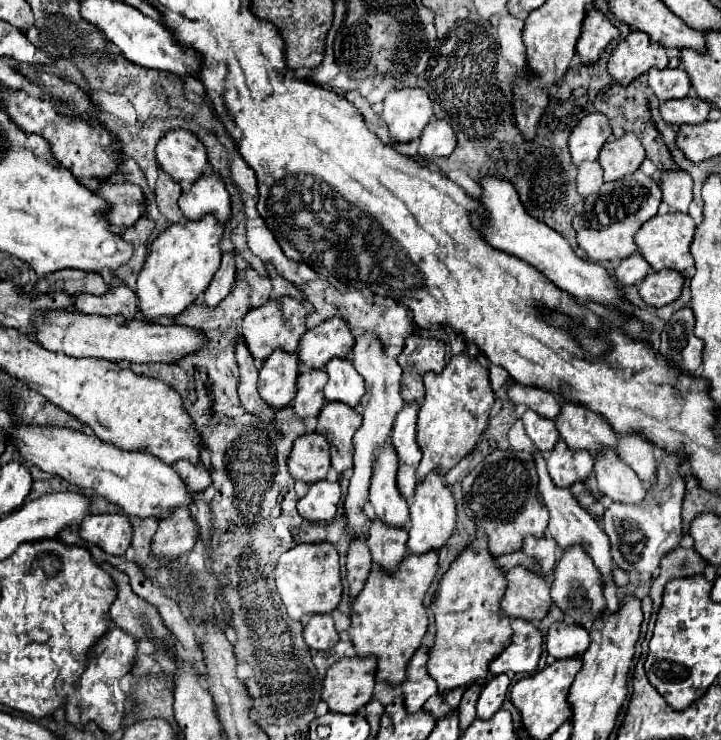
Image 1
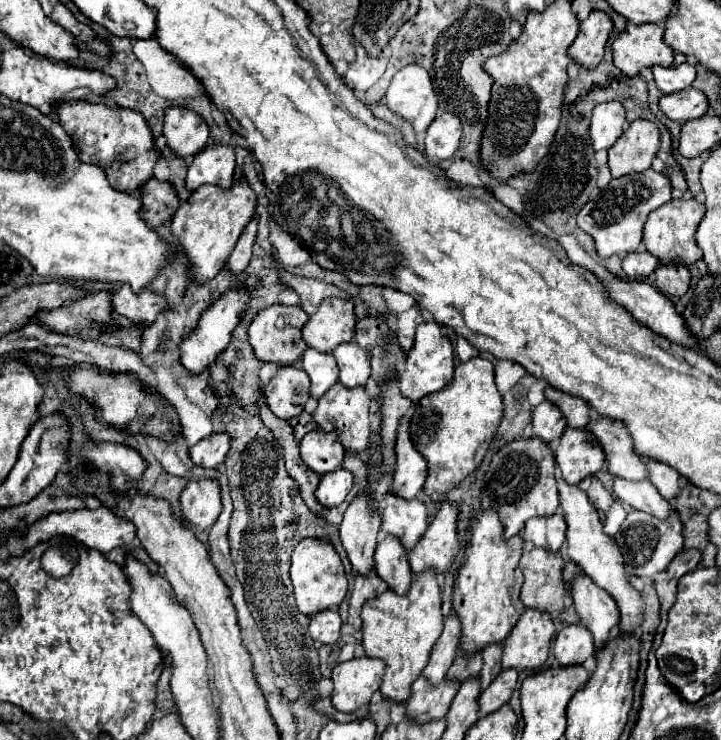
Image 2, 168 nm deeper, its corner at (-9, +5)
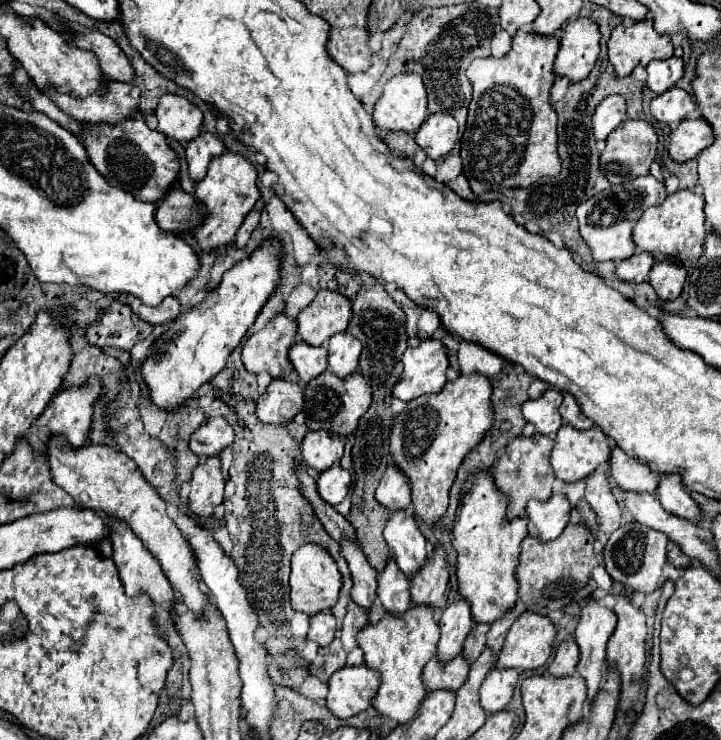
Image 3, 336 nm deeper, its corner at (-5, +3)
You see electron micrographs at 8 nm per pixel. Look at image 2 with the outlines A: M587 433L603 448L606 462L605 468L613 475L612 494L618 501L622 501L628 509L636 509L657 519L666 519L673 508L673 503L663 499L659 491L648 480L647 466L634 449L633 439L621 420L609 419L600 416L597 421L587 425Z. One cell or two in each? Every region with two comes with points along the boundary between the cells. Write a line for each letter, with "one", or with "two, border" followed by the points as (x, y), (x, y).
A: two, border (614, 478), (619, 476), (633, 480), (647, 479)

